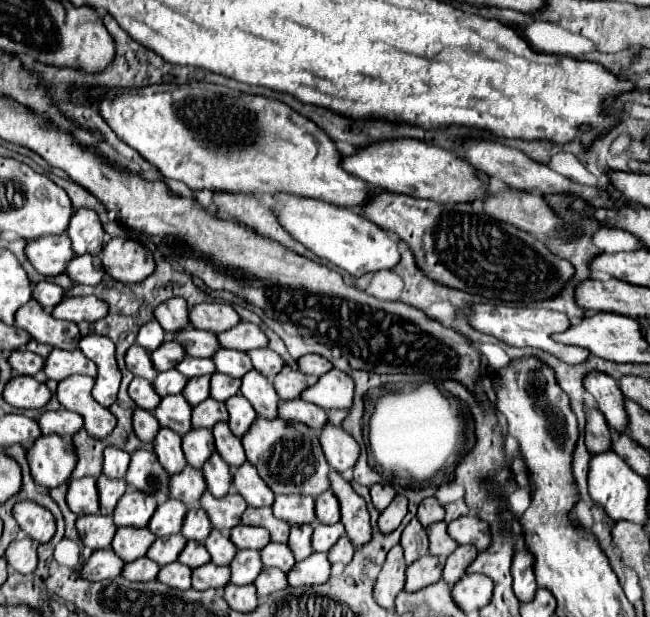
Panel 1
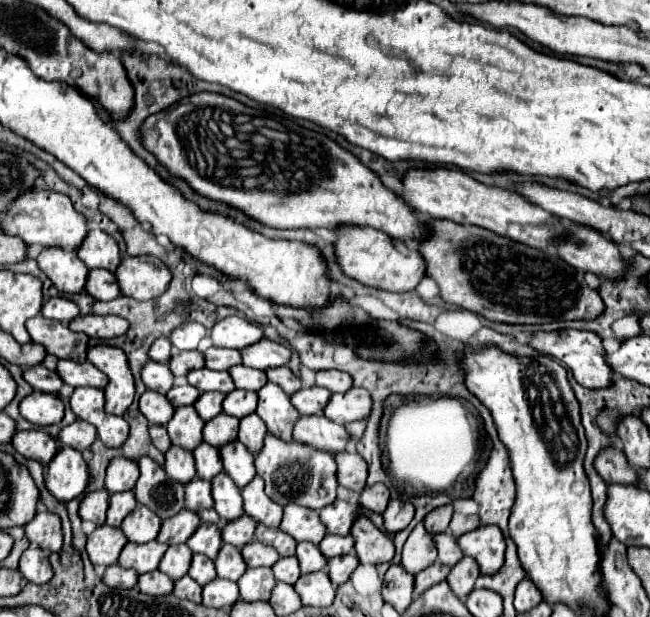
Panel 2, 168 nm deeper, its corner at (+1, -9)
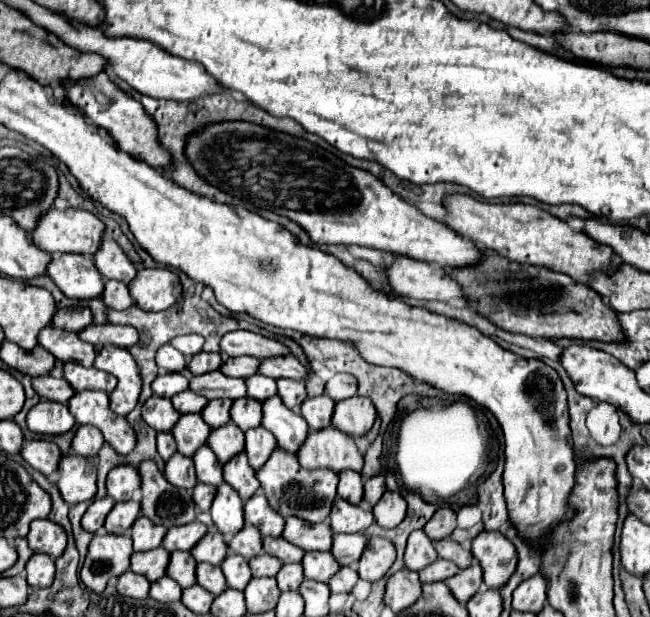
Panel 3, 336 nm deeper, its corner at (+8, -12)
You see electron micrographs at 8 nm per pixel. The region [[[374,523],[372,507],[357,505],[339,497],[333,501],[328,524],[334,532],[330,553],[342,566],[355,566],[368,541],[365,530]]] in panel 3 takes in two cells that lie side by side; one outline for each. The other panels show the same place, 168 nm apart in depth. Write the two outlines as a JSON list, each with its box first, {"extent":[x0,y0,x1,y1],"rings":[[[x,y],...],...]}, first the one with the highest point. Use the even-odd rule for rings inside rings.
[{"extent":[328,497,374,534],"rings":[[[339,497],[333,501],[328,524],[335,534],[365,532],[374,523],[372,507],[357,505]]]},{"extent":[330,532,368,566],"rings":[[[365,532],[354,534],[333,534],[330,553],[336,562],[342,566],[355,566],[359,557],[363,555],[363,549],[368,537]]]}]

